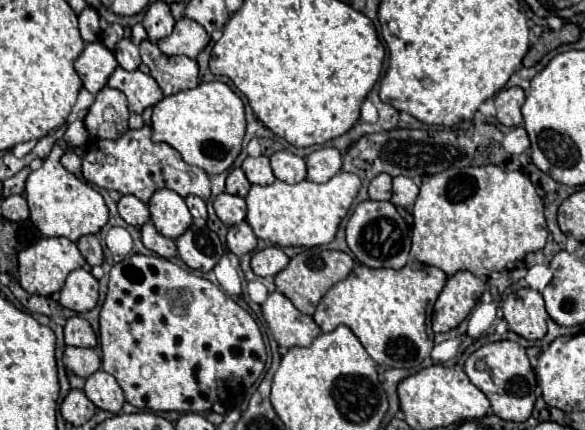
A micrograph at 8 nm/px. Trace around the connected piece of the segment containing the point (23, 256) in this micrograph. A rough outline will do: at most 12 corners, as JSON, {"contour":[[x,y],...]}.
{"contour":[[44,238],[18,254],[28,294],[60,292],[86,260],[68,238]]}

